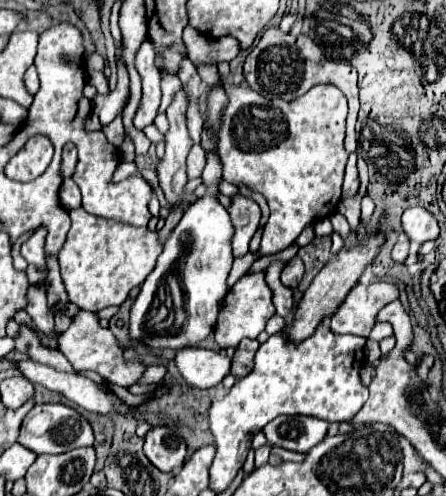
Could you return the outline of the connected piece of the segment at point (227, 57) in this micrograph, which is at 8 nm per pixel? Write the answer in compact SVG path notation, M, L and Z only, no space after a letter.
M192 26L186 28L184 34L184 42L188 46L188 58L194 66L200 64L218 64L218 62L230 62L238 56L240 48L238 42L230 36L218 38L216 42L210 42L208 38L204 38L204 34L200 34L198 30L194 30Z

